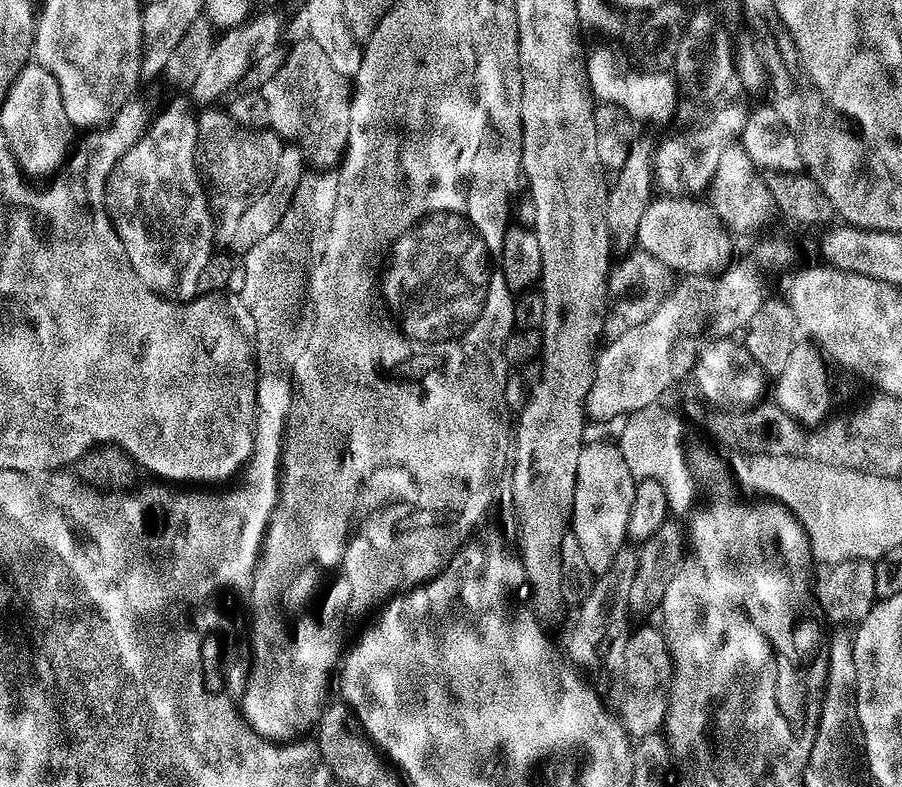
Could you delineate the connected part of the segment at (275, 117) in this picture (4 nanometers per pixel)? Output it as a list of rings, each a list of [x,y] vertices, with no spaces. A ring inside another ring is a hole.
[[[315,38],[300,40],[292,49],[287,49],[284,65],[259,90],[260,96],[266,98],[266,107],[270,109],[270,128],[277,136],[293,145],[299,146],[305,157],[312,160],[317,169],[332,170],[339,165],[348,139],[350,138],[350,102],[352,101],[352,84],[349,77],[338,74],[332,65],[332,56]]]

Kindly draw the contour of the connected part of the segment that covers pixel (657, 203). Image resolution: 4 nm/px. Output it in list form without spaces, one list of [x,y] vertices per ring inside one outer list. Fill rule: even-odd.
[[[667,194],[653,199],[638,222],[635,243],[644,256],[653,255],[673,273],[710,276],[719,273],[729,263],[729,237],[715,223],[708,224],[709,209],[695,202],[692,198],[673,198]]]

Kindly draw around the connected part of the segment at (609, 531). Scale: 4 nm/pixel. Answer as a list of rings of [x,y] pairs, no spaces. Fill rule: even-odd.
[[[585,443],[584,449],[578,454],[578,474],[574,486],[574,500],[570,513],[570,532],[576,535],[576,548],[580,551],[580,560],[592,571],[591,575],[602,575],[609,564],[614,562],[618,550],[625,547],[630,518],[630,502],[634,498],[637,481],[625,466],[619,447],[612,444]]]

